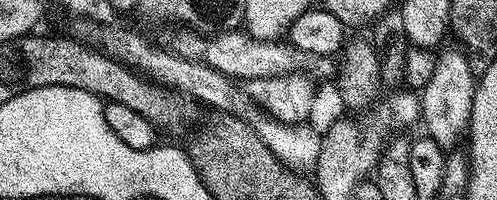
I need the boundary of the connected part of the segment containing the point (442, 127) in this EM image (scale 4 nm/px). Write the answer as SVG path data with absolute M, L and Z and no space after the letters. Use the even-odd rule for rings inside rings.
M463 50L439 52L434 69L434 77L419 92L420 119L426 130L427 138L434 140L439 147L456 149L465 142L478 76L470 69Z

